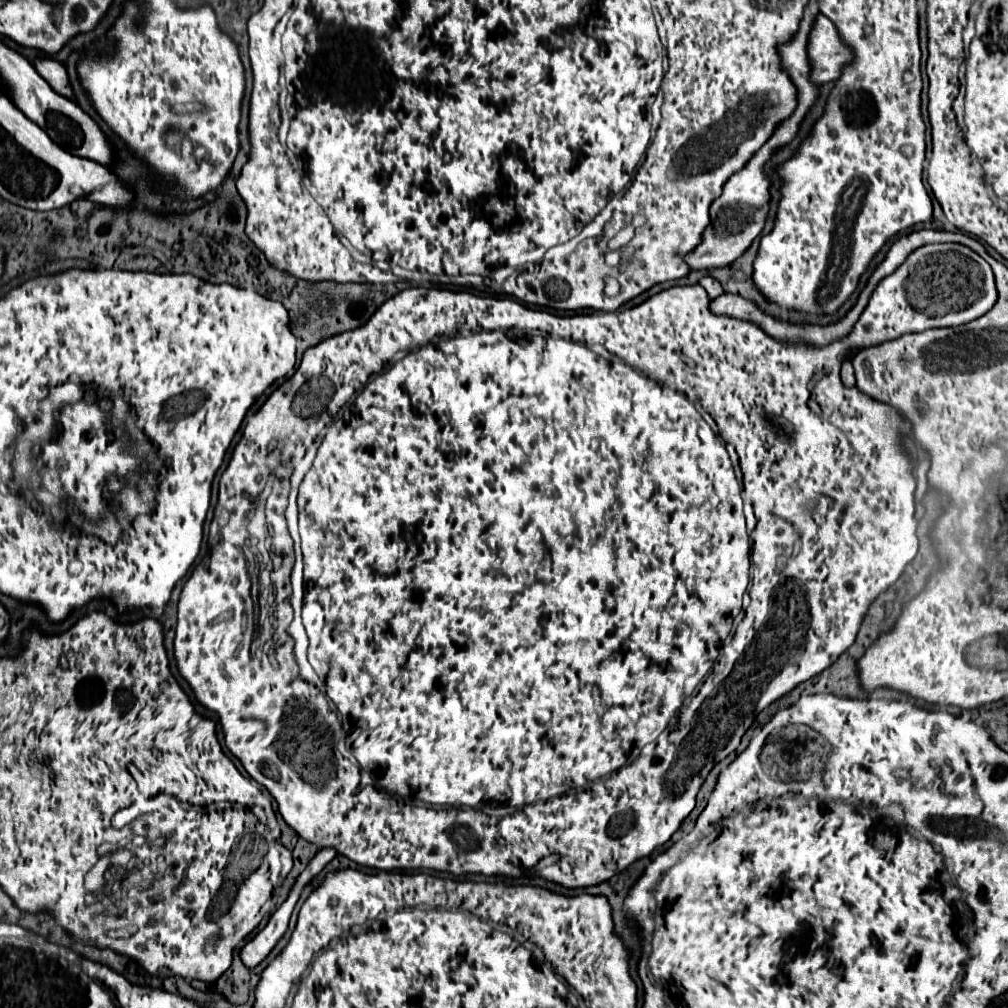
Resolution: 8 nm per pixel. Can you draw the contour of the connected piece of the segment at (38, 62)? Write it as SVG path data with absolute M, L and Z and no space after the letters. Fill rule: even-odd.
M35 58L33 60L33 66L49 82L49 86L53 90L61 92L63 96L73 98L73 92L71 92L69 80L67 80L67 72L65 72L65 68L63 68L61 62L57 62L53 58Z

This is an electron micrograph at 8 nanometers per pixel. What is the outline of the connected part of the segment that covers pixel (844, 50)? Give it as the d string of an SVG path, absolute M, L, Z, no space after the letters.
M823 14L817 16L811 28L807 56L811 64L809 76L815 84L835 82L845 62L851 60L851 50L839 40L835 24Z

